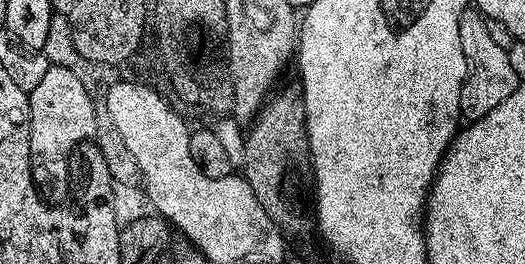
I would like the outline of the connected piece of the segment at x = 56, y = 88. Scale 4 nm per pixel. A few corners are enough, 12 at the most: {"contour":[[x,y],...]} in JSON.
{"contour":[[48,66],[31,100],[31,176],[67,198],[69,164],[97,130],[80,72]]}

